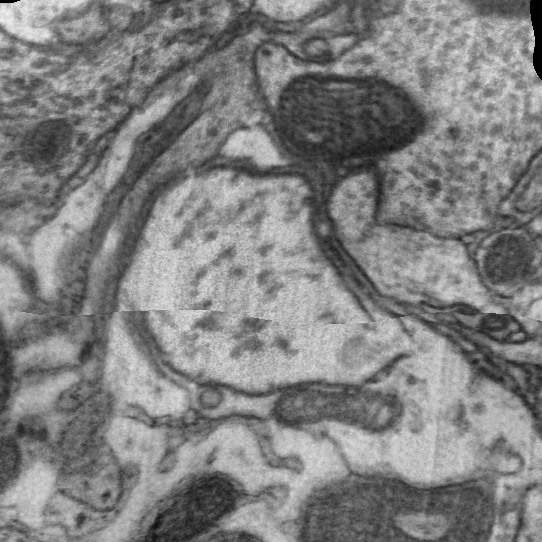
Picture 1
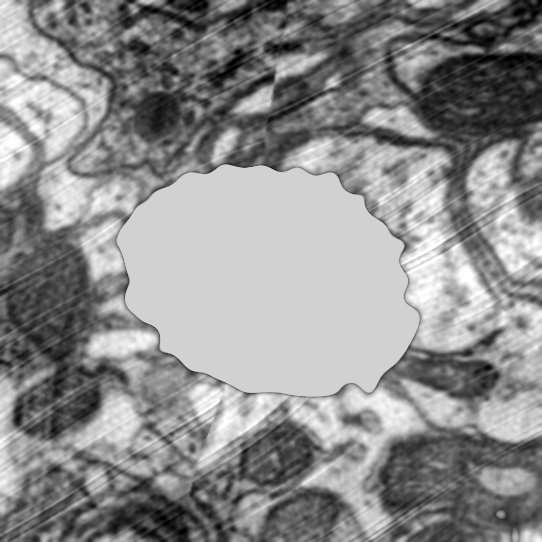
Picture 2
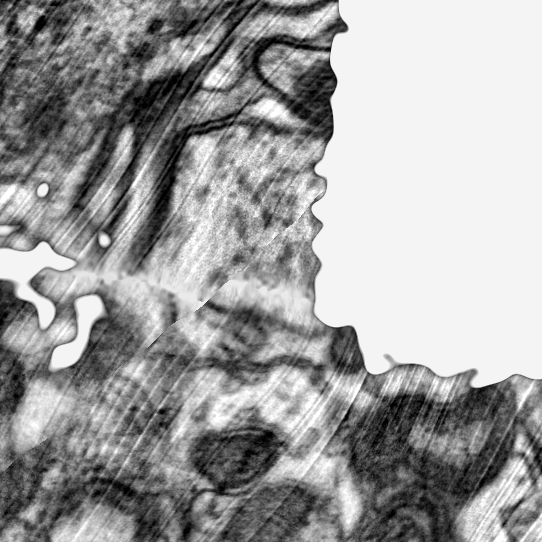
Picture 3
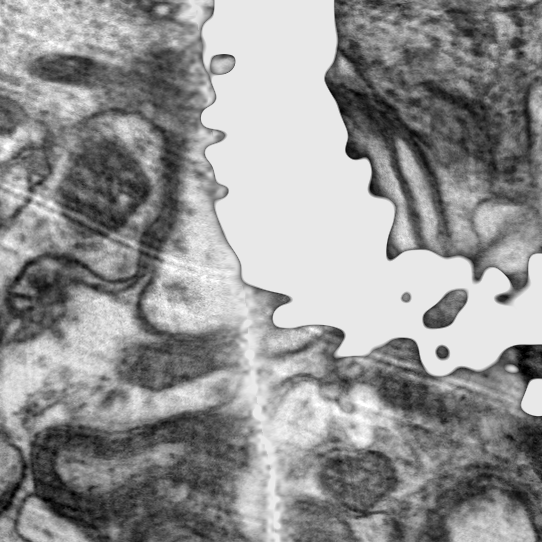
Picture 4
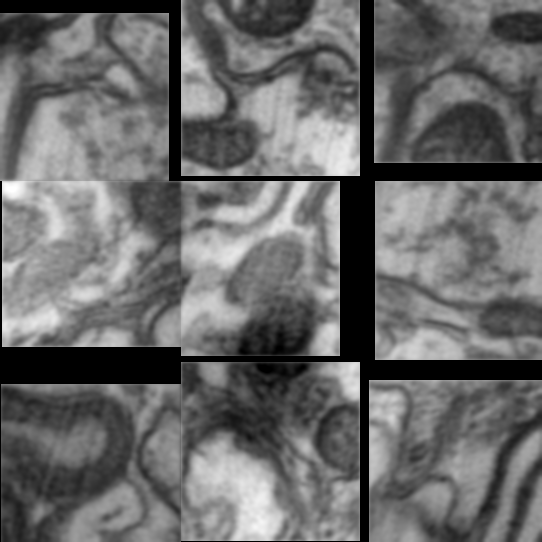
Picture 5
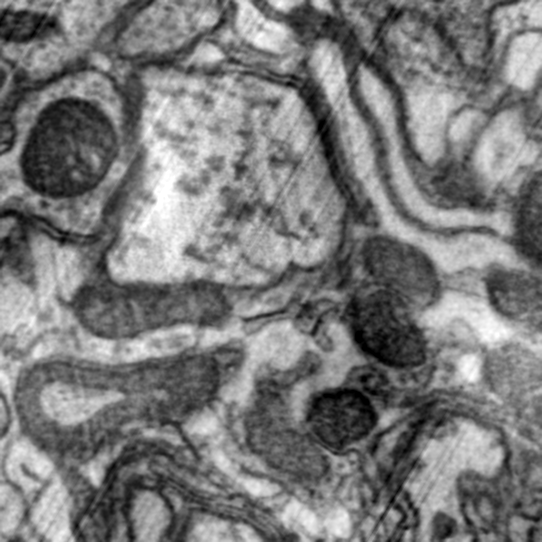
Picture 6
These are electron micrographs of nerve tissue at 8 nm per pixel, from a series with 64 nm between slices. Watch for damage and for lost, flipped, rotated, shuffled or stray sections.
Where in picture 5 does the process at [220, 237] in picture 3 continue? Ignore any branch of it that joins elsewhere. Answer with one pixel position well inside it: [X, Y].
[477, 214]

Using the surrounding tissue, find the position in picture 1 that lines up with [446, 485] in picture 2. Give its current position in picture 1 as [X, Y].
[364, 526]

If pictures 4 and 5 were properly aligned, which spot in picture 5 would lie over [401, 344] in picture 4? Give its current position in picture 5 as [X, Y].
[289, 282]

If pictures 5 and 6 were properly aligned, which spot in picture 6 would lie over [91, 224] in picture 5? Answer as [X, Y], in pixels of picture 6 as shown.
[256, 411]

